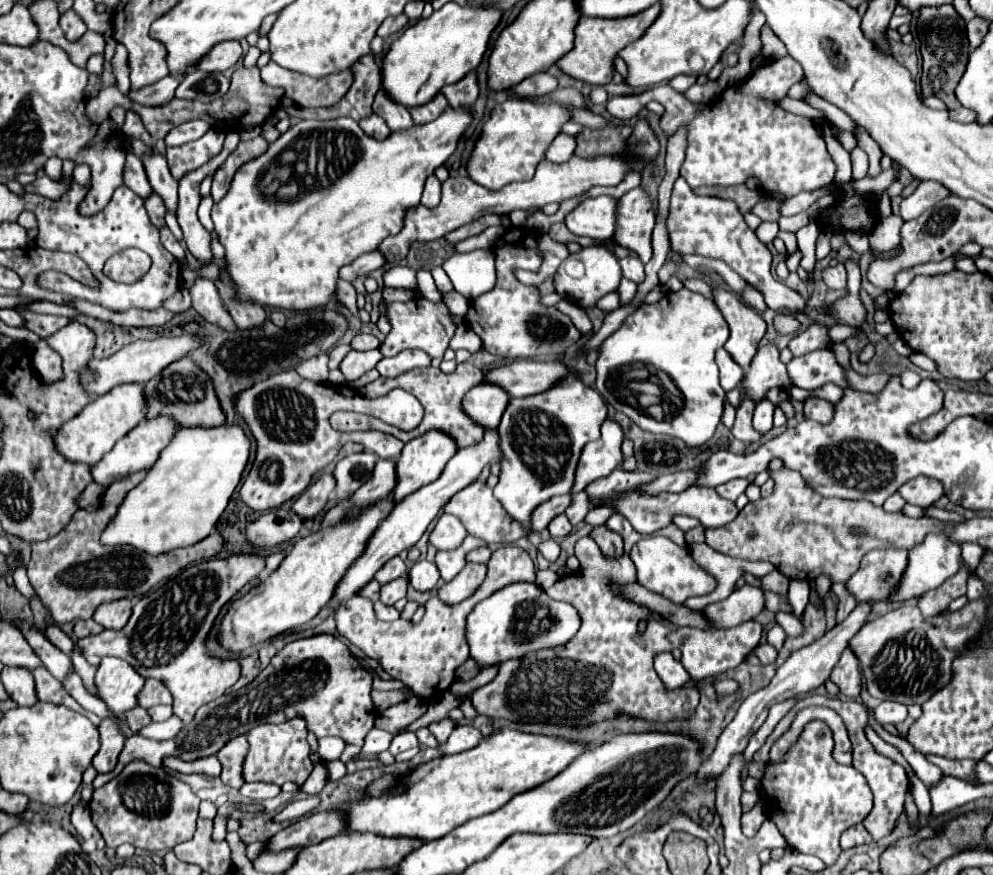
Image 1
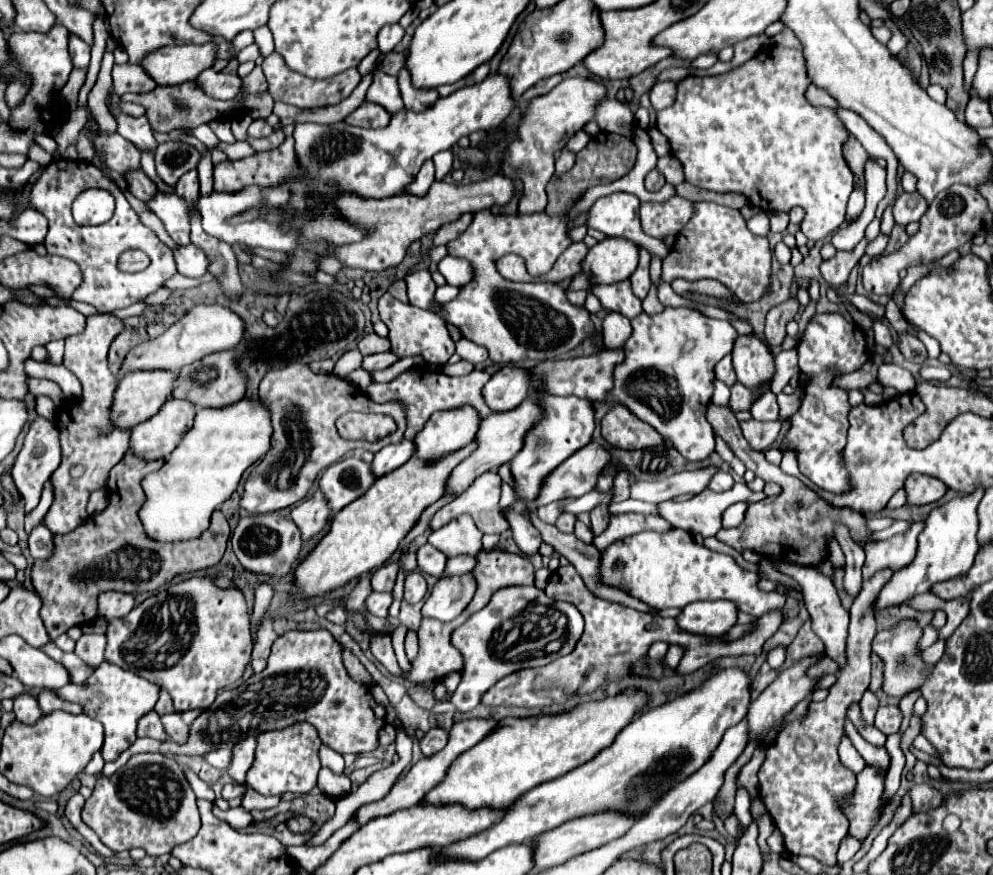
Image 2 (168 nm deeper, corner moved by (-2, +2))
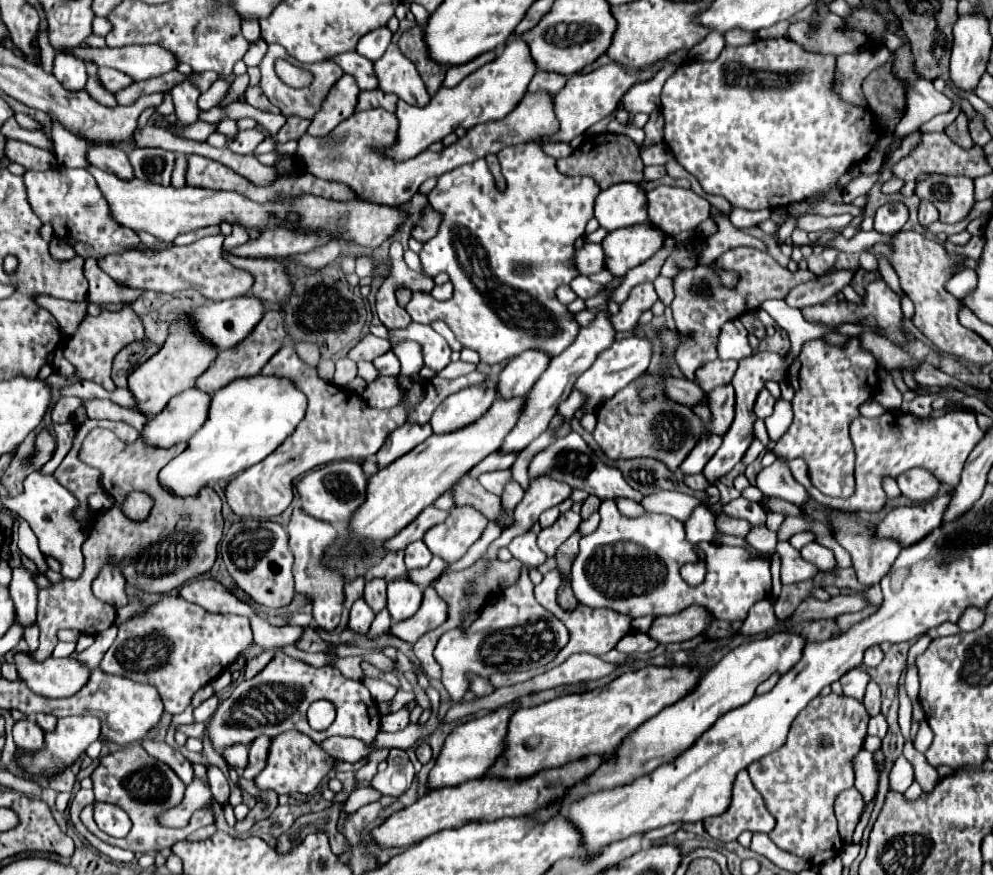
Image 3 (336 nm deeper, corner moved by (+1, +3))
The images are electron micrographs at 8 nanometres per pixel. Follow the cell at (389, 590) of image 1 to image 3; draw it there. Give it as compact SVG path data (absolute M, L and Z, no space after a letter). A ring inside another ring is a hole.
M357 599L353 603L353 607L349 609L347 629L351 629L357 635L365 635L369 631L369 625L373 619L375 619L375 615L373 615L373 611L369 611L369 605L365 603L365 599Z

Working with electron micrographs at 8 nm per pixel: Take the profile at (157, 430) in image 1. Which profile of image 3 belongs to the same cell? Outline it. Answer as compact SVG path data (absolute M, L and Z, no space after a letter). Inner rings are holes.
M197 387L175 395L167 407L149 421L143 431L147 443L155 447L171 447L173 443L189 441L195 431L207 421L211 395Z

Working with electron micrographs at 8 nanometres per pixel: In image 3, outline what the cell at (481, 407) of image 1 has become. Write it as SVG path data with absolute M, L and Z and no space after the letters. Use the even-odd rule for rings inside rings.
M535 349L523 351L521 355L513 357L499 375L499 395L503 399L527 395L541 373L549 367L549 361L551 355Z

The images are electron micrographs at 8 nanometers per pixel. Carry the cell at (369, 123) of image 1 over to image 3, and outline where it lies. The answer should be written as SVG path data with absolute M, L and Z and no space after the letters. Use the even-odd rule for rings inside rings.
M381 89L361 91L357 111L365 111L365 109L373 109L373 107L383 107L387 111L395 111L395 103L397 103L397 95L393 95L393 93L385 93Z

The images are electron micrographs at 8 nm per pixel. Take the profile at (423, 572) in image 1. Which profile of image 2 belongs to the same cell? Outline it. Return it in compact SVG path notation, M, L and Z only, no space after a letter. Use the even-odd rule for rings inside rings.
M410 572L406 576L406 588L404 588L404 598L410 602L410 604L416 604L424 598L428 590L428 584L426 584L426 578L420 574L420 572Z

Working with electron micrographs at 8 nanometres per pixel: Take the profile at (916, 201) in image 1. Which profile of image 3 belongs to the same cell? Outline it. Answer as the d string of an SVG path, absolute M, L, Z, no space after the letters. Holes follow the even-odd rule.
M901 201L887 203L877 209L873 229L883 235L895 235L897 231L901 231L901 227L907 223L907 219L909 219L909 211Z

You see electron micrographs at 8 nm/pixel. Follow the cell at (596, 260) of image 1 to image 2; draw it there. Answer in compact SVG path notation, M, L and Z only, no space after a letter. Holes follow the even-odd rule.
M606 238L602 242L598 242L596 246L592 246L586 254L586 258L582 260L582 272L590 276L590 284L598 286L598 284L614 284L618 280L626 280L630 278L630 274L636 270L638 266L638 246L630 240L620 240L620 238Z

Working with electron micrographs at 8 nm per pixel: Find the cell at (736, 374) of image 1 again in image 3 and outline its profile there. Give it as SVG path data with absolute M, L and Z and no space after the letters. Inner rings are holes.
M715 359L715 361L705 363L703 367L699 367L695 371L695 379L697 379L697 385L705 393L709 393L711 389L715 389L719 385L731 383L735 371L737 371L737 361L721 361L721 359Z

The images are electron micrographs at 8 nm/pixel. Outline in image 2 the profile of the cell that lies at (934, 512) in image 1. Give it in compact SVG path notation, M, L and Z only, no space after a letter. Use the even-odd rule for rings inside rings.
M895 521L892 526L882 531L872 533L870 538L868 538L868 541L884 540L892 537L893 535L904 533L909 529L912 523L913 522L909 521Z

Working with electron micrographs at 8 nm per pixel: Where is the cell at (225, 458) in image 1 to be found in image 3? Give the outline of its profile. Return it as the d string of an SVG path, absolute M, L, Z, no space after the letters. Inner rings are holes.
M253 375L233 379L213 395L205 425L189 439L187 449L167 463L159 479L175 495L197 495L207 481L231 479L271 455L295 431L305 411L307 397L287 377Z

